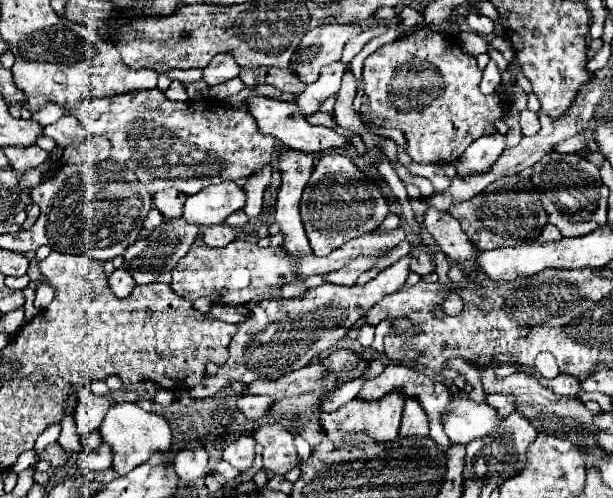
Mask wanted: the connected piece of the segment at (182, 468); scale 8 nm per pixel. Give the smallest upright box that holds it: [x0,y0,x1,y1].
[173,449,207,481]

